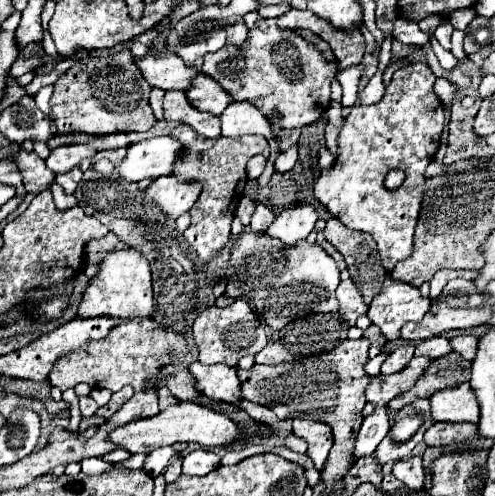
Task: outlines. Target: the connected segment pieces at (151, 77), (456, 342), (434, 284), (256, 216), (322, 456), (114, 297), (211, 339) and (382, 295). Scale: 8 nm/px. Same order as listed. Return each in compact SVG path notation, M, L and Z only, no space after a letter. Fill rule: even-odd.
M164 53L160 57L144 57L144 59L134 59L136 65L140 67L144 79L158 89L170 91L170 89L180 89L188 91L192 79L198 75L196 67L186 67L182 59L174 53Z
M458 335L450 339L450 347L454 347L456 353L460 353L464 359L474 359L474 351L476 351L476 337L470 335Z
M442 269L442 271L438 271L438 273L432 277L432 281L430 281L430 289L432 289L430 299L436 299L438 293L442 291L442 287L444 287L450 279L456 279L456 277L472 279L474 275L476 275L474 271L454 271L454 269Z
M256 203L254 213L252 213L252 221L250 221L252 231L266 231L268 225L274 221L274 217L276 215L268 207L264 207L262 203Z
M294 419L294 433L298 433L308 443L308 455L314 461L314 467L322 471L322 465L332 447L332 431L322 421Z
M124 249L124 251L110 251L106 257L98 263L98 273L90 279L86 285L82 299L78 303L78 317L98 317L98 315L110 315L110 317L150 317L152 315L152 277L150 277L150 265L146 257L142 257L136 249Z
M236 299L228 307L218 307L210 305L204 309L198 319L192 325L194 341L198 347L198 361L204 365L214 365L214 363L224 363L230 367L236 367L238 361L248 355L248 353L258 353L260 349L266 347L266 333L262 323L258 321L256 313L250 309L250 305L242 299Z
M390 271L380 293L372 299L368 319L378 325L386 339L398 339L400 327L408 321L420 321L430 309L430 299L422 297L414 285L394 281Z

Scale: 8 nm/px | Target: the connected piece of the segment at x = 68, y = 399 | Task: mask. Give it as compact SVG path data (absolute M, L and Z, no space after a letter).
M68 389L62 393L62 401L70 405L70 415L74 421L80 419L80 411L78 411L78 395L74 393L74 389Z

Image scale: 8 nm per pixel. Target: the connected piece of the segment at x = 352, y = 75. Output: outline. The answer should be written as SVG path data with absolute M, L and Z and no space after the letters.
M356 65L356 67L348 67L344 71L338 73L338 81L344 89L344 97L342 97L342 105L350 107L358 101L358 83L360 83L360 77L362 77L362 67Z

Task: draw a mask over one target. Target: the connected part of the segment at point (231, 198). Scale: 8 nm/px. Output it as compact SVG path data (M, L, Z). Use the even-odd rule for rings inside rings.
M180 123L178 127L172 129L170 133L172 139L180 139L182 143L182 157L178 163L174 163L174 171L170 173L172 177L186 181L186 183L200 183L202 191L194 207L190 209L192 223L184 231L186 243L198 253L198 257L208 263L214 259L224 245L230 239L230 225L234 219L236 205L240 201L244 183L246 183L246 161L252 155L258 155L266 149L268 141L262 135L246 135L240 137L240 143L228 137L218 137L218 139L208 139L196 133L190 125Z

